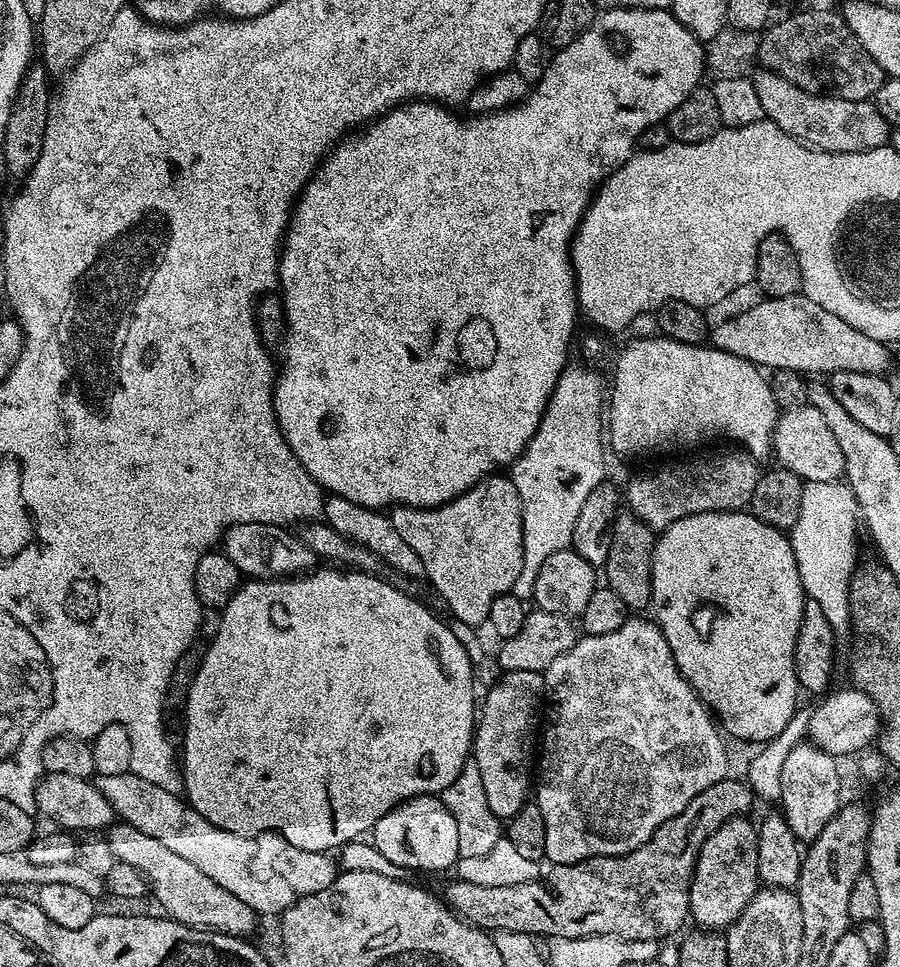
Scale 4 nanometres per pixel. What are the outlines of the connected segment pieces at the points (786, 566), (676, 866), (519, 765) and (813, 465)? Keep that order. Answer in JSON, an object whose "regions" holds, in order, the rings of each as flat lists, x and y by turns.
{"regions":[[[751,511,703,512,697,516,682,518,659,533,652,563,651,611,656,611,654,619,659,624,666,642,674,654,674,662,678,666,680,674,698,693,718,721,719,727,729,737,732,735,736,740,749,740,755,746,761,746,768,740,776,739,782,730,786,730,793,723,791,720,792,715,796,712,796,692,798,693,794,674,794,646,802,622,805,599,802,578,798,574,798,562,794,558,791,539,781,529,766,526,766,522,762,522,757,516,752,515]],[[732,779,714,782,714,786,702,790,702,794,698,794,698,798,694,798,686,810,658,826,647,842,626,854,595,856,580,860,577,864,552,864,543,878,529,884,520,882,518,886,477,886,474,882,452,878,442,891,442,899,461,920,485,930,517,932,537,938,617,936,623,940,663,941,663,936,674,935,683,926,684,919,689,919,688,891,692,885,692,871,696,868,696,859,706,838,710,838,710,834,714,834,722,822,744,816,747,808,754,803,754,795,748,784,743,779]],[[518,670,517,672,504,672,501,680,489,690,483,693,482,703,478,708,478,719,472,742,474,763,478,771,482,773,482,782,486,789,486,798,490,801,490,810,501,822,507,822,518,815,522,806,529,803,530,793,534,788,534,772,532,776,532,759,538,756,538,740,536,744,536,719,540,716,540,700,545,699,544,678,541,673,530,670]],[[814,407,780,412,772,435,772,452,777,456,779,467,789,468,805,482,830,482,844,476,844,458,830,426]]]}

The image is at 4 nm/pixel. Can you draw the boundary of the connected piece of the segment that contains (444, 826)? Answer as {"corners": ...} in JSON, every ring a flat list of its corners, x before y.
{"corners":[[435,795,414,796,390,809,373,826,370,843,390,862,409,870,417,868,420,872,440,872,443,868,451,869,460,859,458,850,458,826,450,818,443,799]]}

